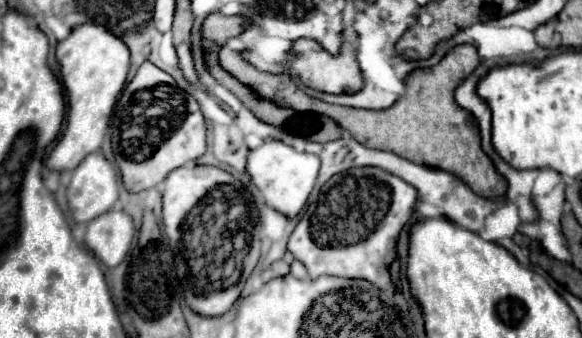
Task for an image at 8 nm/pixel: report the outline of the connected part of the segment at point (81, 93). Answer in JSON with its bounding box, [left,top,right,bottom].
[47,24,129,170]

